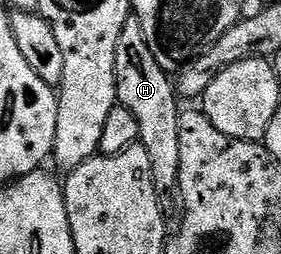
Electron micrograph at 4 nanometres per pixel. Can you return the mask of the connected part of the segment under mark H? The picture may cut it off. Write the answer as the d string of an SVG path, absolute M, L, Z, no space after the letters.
M130 17L117 40L117 102L129 108L137 119L139 128L138 145L145 148L149 155L149 164L153 168L153 184L160 196L176 189L181 164L181 139L179 138L179 112L181 99L177 93L172 75L157 64L157 56L149 52L145 32L141 32L141 20Z

